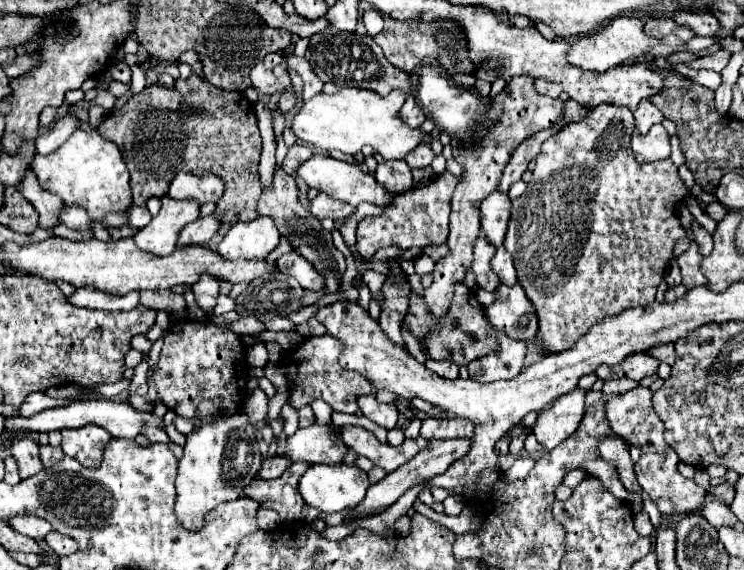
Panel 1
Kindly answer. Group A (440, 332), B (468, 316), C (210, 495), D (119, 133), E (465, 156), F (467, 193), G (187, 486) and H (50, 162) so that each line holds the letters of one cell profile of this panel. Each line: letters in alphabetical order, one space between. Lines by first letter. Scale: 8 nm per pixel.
A B
C G
D
E F
H

